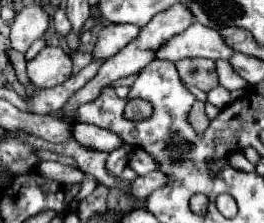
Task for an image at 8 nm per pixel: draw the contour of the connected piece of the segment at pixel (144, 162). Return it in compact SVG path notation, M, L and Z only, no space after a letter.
M133 149L131 155L129 155L127 165L129 165L137 175L145 175L145 173L157 169L157 163L153 161L153 157L147 155L143 149Z

